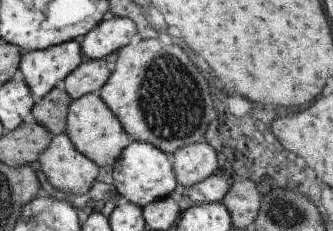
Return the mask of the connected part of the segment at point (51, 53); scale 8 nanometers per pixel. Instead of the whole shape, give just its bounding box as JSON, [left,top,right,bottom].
[20,40,81,103]

